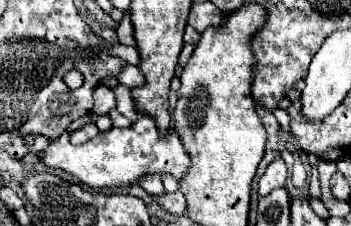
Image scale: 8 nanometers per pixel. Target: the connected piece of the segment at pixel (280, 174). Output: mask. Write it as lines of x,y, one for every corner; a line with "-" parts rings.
276,158
276,160
266,168
266,172
262,174
260,186
258,186
258,194
260,194
260,196
270,194
274,188
284,186
286,178
288,178
288,170
286,170
284,160
282,160
282,158

